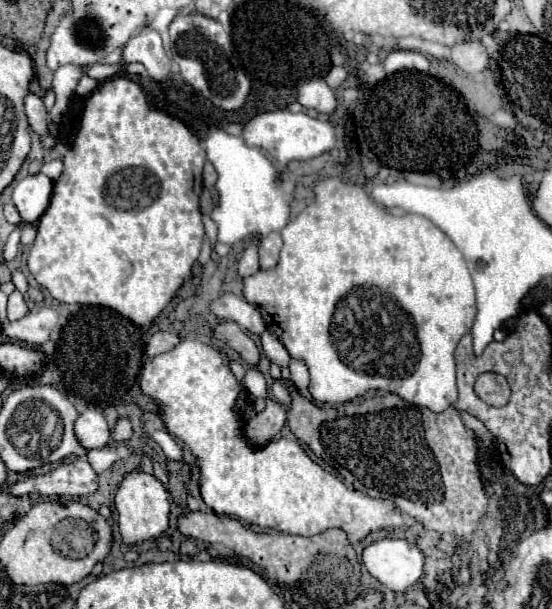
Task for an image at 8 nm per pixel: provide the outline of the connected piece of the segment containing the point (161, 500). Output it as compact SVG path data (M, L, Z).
M129 471L117 485L115 491L115 511L119 515L119 529L123 543L137 545L145 539L159 537L169 523L169 493L163 483L145 471Z

